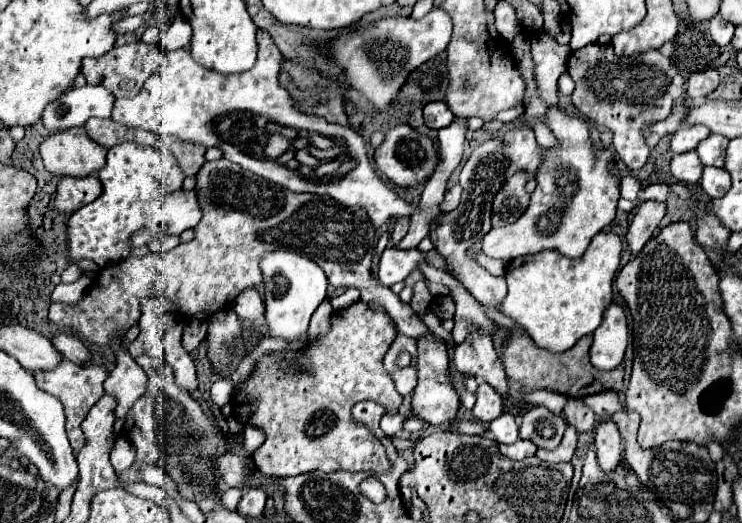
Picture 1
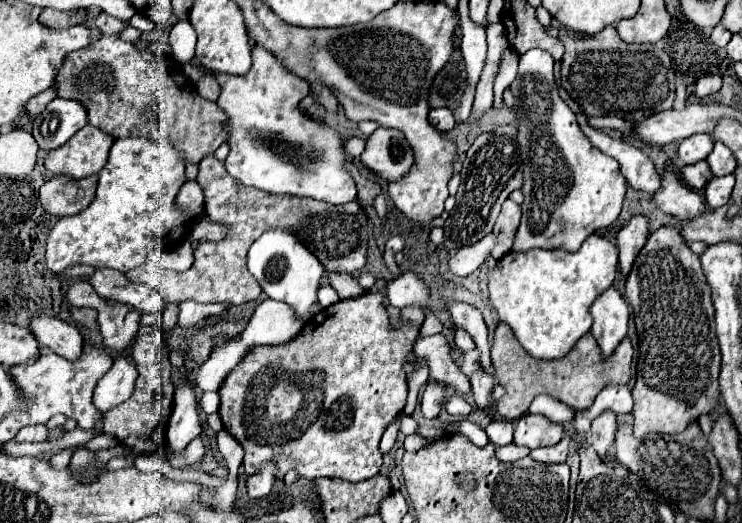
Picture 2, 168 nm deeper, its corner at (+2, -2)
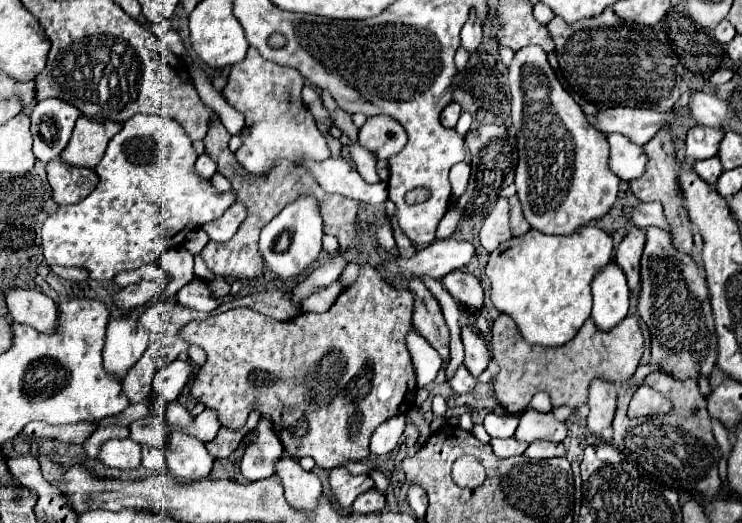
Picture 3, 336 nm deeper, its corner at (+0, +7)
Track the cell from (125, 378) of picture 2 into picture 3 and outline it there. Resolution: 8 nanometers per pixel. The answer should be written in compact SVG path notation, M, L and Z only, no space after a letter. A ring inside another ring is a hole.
M120 317L108 323L104 345L104 369L114 379L124 379L148 345L148 333L136 319Z

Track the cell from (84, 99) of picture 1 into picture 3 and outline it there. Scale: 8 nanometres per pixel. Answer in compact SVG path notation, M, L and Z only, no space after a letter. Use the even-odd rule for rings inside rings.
M44 99L36 103L30 117L32 117L34 155L36 159L48 163L56 159L70 141L80 111L62 99ZM42 125L48 127L48 133L42 131Z

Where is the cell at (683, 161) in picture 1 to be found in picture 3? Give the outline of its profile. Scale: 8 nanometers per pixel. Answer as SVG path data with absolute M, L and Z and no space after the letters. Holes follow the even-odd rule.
M710 157L710 159L702 159L694 163L694 171L706 181L706 183L716 183L716 179L720 177L720 173L724 171L720 165L718 157Z

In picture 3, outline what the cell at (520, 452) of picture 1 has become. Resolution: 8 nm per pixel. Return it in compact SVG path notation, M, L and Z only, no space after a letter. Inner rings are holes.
M510 437L510 439L492 439L490 445L492 445L492 449L498 457L514 457L514 455L524 453L526 447L528 447L528 443L520 443L514 437Z

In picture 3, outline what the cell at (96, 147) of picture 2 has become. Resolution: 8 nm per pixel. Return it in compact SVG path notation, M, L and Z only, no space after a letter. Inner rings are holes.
M80 117L76 121L72 139L68 141L66 149L60 153L60 161L72 167L90 167L94 169L104 151L108 141L122 129L122 123L114 121L94 121L90 117Z

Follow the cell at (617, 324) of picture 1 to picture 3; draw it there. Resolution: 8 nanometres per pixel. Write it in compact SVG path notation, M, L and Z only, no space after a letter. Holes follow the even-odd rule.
M610 263L596 275L592 283L592 297L592 321L596 327L600 327L600 331L610 331L628 315L630 289L616 263Z

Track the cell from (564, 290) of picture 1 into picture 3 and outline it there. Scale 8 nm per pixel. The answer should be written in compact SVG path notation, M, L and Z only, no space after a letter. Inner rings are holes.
M586 225L578 233L568 237L544 235L536 229L530 229L522 237L512 237L490 253L486 265L486 275L490 277L490 285L492 285L490 289L492 303L500 313L506 313L514 319L526 343L544 345L544 347L566 345L570 339L576 337L578 329L590 317L590 307L592 307L590 285L596 273L600 273L612 261L612 249L614 249L612 237L594 225Z

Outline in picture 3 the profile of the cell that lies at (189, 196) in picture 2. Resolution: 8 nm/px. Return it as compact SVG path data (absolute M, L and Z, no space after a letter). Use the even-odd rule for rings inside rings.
M204 153L204 155L200 155L198 157L198 161L196 161L196 173L202 177L202 179L210 179L214 173L216 173L216 163Z

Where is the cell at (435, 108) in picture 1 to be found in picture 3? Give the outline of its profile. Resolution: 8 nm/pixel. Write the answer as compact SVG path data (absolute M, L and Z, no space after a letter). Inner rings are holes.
M452 101L450 105L446 105L446 107L442 109L442 115L440 115L444 127L456 127L458 117L460 117L460 105L454 103L454 101Z

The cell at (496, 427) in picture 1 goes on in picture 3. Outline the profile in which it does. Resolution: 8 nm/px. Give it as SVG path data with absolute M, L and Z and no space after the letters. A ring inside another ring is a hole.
M492 411L484 419L484 427L490 437L508 439L508 437L514 437L514 431L518 427L518 417L506 411Z

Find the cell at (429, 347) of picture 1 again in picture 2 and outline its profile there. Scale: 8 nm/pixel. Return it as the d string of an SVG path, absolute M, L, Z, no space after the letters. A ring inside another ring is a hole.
M428 384L424 396L422 396L422 414L426 418L436 418L444 404L444 386L440 384Z

